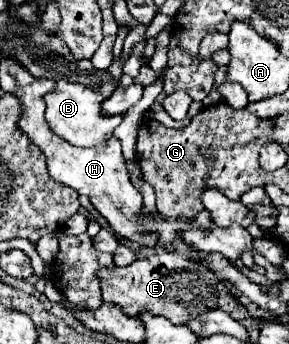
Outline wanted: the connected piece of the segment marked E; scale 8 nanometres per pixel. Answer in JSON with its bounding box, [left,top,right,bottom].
[98,251,218,325]

